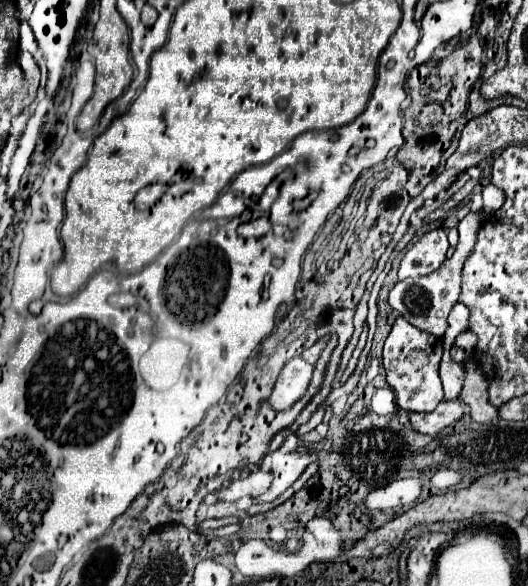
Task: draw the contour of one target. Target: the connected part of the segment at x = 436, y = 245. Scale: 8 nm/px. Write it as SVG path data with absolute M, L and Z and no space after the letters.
M442 228L424 234L404 254L398 268L398 278L406 280L406 278L416 278L416 276L426 276L438 270L440 264L446 260L446 250L448 250L448 238Z

